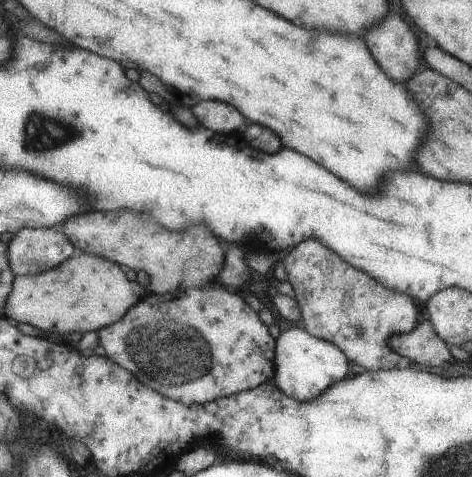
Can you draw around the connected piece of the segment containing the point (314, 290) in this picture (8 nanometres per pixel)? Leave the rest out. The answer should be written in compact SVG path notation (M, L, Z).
M316 239L297 243L282 261L286 281L299 305L300 324L310 335L334 343L347 361L365 370L409 367L412 361L392 351L387 342L390 335L410 333L416 327L415 301L406 293L376 283Z

